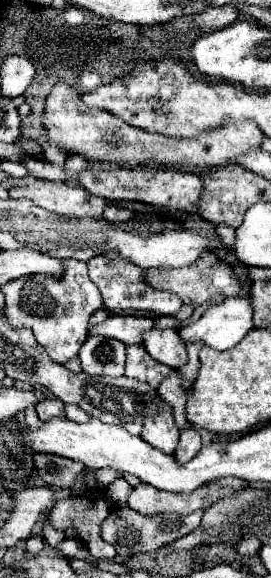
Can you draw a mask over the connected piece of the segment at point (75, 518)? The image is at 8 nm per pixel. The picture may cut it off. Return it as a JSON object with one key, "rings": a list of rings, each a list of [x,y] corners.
{"rings":[[[88,491],[76,499],[66,497],[62,501],[56,501],[50,511],[50,525],[60,531],[74,527],[80,539],[88,545],[94,559],[114,559],[114,547],[102,541],[98,531],[98,523],[102,523],[110,511],[112,507],[100,491]]]}

